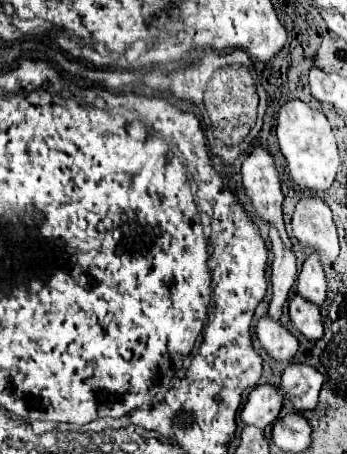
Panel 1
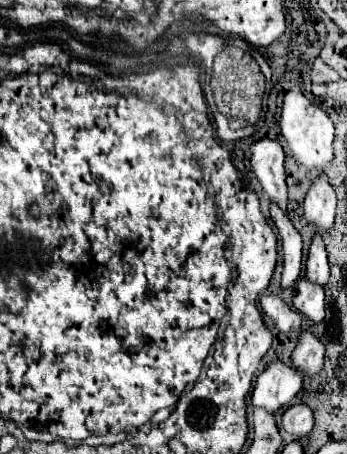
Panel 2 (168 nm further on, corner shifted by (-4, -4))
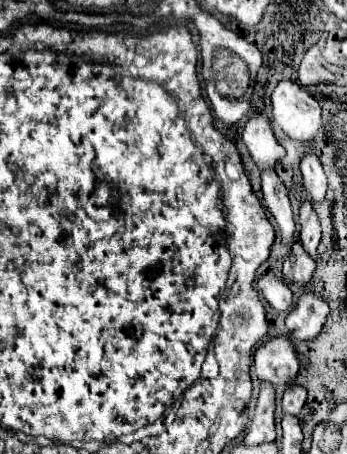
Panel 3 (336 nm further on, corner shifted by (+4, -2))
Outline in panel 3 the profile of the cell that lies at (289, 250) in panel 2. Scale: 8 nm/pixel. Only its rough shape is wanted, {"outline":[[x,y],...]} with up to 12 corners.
{"outline":[[274,172],[262,174],[262,194],[282,244],[296,226],[288,190]]}

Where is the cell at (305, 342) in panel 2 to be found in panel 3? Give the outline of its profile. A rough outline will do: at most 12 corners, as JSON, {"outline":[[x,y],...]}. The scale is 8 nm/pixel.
{"outline":[[304,292],[286,318],[288,336],[300,342],[320,334],[328,304]]}

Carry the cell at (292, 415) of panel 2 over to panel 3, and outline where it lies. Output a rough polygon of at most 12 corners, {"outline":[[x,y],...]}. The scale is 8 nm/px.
{"outline":[[288,386],[282,412],[298,416],[306,402],[302,386]]}

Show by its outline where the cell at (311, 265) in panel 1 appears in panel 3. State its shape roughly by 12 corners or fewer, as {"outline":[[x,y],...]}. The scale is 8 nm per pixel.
{"outline":[[310,202],[300,208],[300,244],[316,258],[320,222]]}

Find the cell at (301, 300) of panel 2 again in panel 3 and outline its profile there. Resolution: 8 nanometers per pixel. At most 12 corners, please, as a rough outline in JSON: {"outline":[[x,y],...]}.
{"outline":[[300,242],[284,262],[284,280],[306,288],[316,262],[304,254]]}

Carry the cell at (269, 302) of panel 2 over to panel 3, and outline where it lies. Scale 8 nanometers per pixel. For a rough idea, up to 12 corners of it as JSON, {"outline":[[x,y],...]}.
{"outline":[[274,274],[256,290],[276,312],[292,312],[292,292]]}

